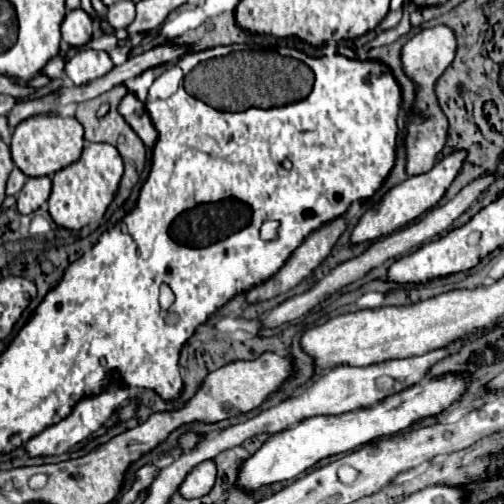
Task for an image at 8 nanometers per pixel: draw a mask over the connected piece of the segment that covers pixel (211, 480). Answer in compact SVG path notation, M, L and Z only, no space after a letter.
M207 460L207 462L201 462L199 466L195 466L187 478L183 480L181 488L179 488L179 494L183 498L201 498L205 494L211 492L213 484L215 484L215 478L217 478L217 466L213 460Z

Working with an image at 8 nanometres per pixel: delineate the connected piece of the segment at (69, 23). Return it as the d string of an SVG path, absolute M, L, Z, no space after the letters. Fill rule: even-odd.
M75 8L75 10L67 12L65 20L61 24L61 34L63 34L63 40L73 48L87 44L93 34L91 16L83 8Z

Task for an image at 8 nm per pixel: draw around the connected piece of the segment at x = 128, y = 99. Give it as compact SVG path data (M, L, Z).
M127 94L119 106L117 106L119 114L125 118L125 122L135 130L135 134L147 144L153 146L157 140L157 130L145 110L145 104L141 100L137 100L133 94Z

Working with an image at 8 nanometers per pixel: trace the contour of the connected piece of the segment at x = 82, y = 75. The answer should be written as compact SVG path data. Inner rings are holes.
M91 48L77 50L75 56L65 64L65 74L77 84L87 84L113 68L113 62L107 52L97 52Z

